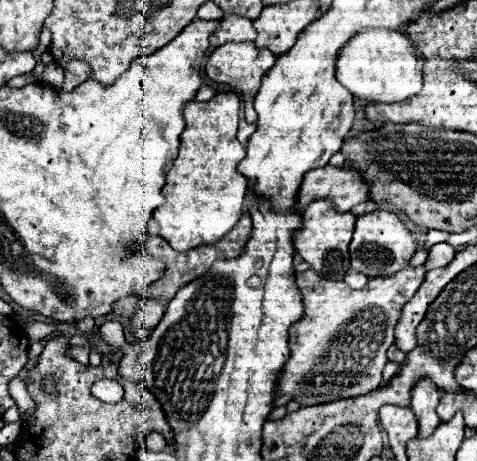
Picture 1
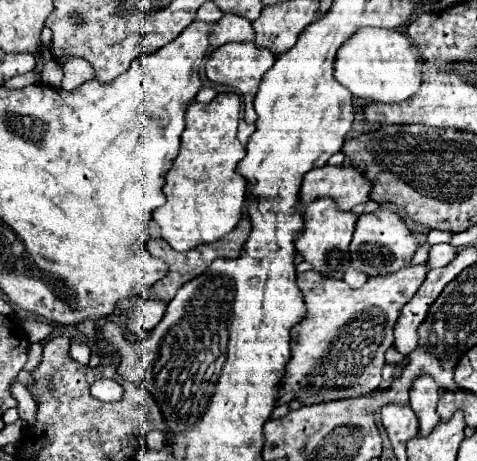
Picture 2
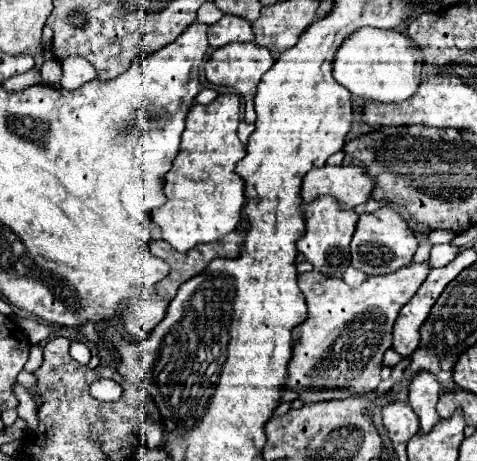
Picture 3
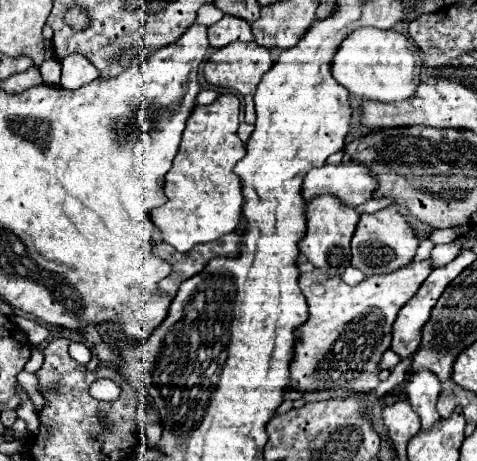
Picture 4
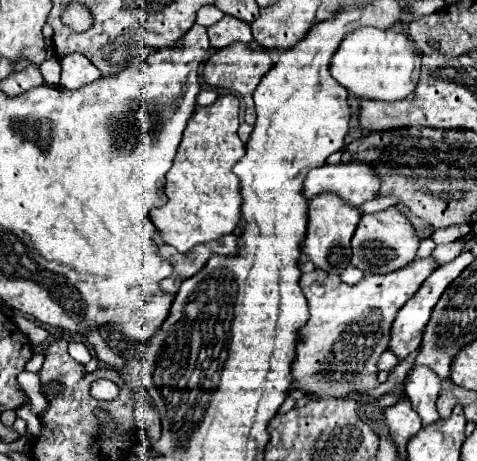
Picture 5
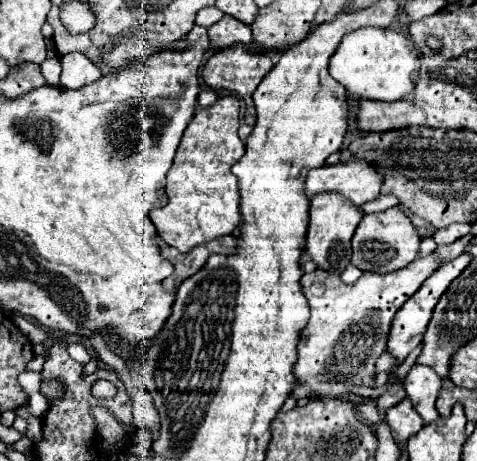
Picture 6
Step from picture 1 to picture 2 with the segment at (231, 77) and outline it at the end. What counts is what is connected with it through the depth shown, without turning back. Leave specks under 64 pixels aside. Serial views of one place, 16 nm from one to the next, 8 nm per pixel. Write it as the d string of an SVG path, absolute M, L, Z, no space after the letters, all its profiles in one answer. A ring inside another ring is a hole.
M240 42L240 44L224 44L220 48L216 48L208 62L206 62L206 76L216 82L216 84L226 84L226 86L234 86L244 98L246 98L246 120L248 124L254 124L256 122L256 114L254 114L254 108L252 104L252 98L256 96L258 92L258 86L260 86L260 80L264 76L264 72L268 68L272 68L276 62L276 56L272 52L268 52L266 48L256 48L254 42Z

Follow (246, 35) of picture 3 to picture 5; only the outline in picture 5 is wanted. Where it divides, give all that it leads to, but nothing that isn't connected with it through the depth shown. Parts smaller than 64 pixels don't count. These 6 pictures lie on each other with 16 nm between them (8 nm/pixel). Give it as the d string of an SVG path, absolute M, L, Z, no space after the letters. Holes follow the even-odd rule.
M224 16L220 22L208 28L208 38L212 48L224 48L232 42L252 42L252 30L250 24L244 24L244 20Z

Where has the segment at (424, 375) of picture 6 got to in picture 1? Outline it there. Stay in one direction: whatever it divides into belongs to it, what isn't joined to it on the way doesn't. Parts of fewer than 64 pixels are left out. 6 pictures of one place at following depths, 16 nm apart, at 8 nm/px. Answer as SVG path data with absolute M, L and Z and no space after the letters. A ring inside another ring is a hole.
M420 380L412 390L412 412L418 418L418 438L428 438L438 428L440 418L436 406L440 402L440 392L432 380Z

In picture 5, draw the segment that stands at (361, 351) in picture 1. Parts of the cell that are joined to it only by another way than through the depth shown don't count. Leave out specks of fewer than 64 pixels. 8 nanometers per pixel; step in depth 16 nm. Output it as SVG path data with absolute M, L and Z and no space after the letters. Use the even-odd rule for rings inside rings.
M432 258L414 260L406 268L400 268L390 274L370 274L364 276L356 286L348 286L340 280L340 276L328 276L322 270L314 270L310 274L300 276L300 288L310 306L310 320L298 330L298 344L296 344L296 360L292 362L292 388L302 388L308 394L304 396L310 400L324 400L324 398L346 398L356 390L372 390L378 386L378 360L390 344L390 330L398 310L416 294L422 282L432 274L436 268Z

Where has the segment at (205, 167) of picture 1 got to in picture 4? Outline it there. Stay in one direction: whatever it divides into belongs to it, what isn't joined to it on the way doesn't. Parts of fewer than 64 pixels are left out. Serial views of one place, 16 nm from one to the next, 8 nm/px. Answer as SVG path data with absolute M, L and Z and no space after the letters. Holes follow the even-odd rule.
M220 94L212 104L196 104L188 116L182 134L180 150L166 176L164 192L168 202L152 210L152 222L160 228L162 240L178 252L188 252L196 244L214 242L228 232L234 232L242 220L242 184L234 174L234 166L244 158L246 148L240 142L238 130L240 100L234 94Z

